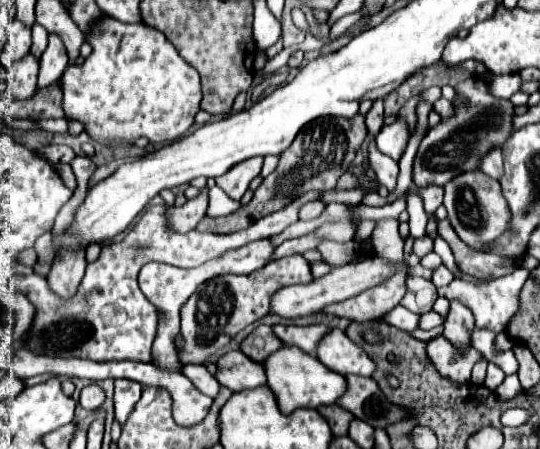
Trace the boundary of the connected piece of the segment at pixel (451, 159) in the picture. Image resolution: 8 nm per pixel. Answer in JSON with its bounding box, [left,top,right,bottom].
[413,76,515,188]

